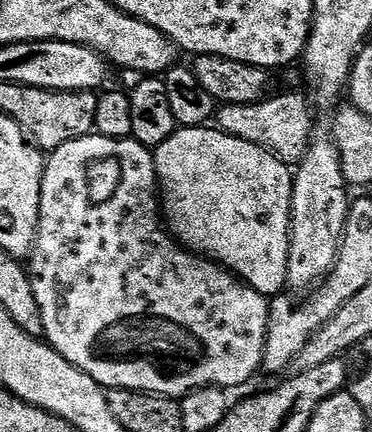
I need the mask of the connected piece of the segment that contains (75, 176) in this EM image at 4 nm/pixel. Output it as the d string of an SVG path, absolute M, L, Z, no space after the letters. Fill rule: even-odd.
M90 134L83 138L75 138L48 153L41 183L37 241L33 244L33 254L28 257L27 267L35 290L35 299L39 301L39 311L43 313L44 339L59 355L67 358L67 362L79 366L79 370L95 378L95 382L106 390L126 388L136 392L152 392L154 396L180 398L197 391L198 388L237 390L240 384L247 383L256 372L262 371L265 339L269 333L270 301L220 264L182 248L173 239L163 223L153 152L144 148L138 140L120 140Z

